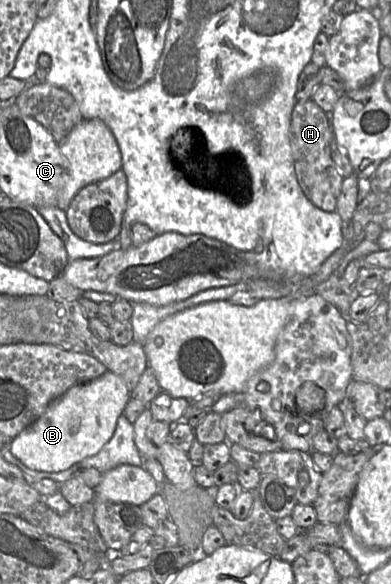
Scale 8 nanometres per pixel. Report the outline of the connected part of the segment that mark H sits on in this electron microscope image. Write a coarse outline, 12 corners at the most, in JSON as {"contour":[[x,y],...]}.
{"contour":[[296,102],[289,141],[297,182],[325,212],[344,180],[328,113]]}

